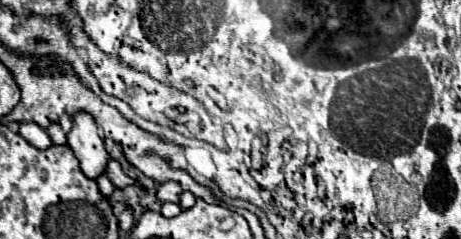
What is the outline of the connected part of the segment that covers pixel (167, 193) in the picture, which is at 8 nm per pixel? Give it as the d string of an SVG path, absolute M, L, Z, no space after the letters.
M167 181L167 183L159 185L159 189L157 189L157 201L161 201L161 203L167 203L167 201L179 203L179 197L181 197L181 187L175 181Z

